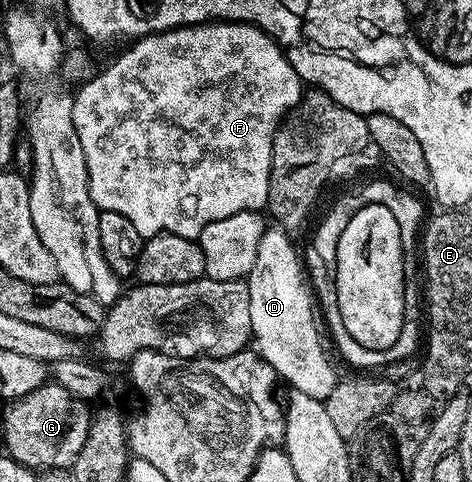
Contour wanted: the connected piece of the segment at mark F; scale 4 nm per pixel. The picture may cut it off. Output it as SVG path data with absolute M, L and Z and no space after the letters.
M210 21L204 25L184 25L162 33L138 37L126 53L121 53L105 70L94 72L90 81L84 82L73 97L73 122L79 135L79 147L83 147L83 159L87 163L89 194L102 213L115 211L131 219L135 231L142 239L160 233L174 233L194 239L200 238L203 227L215 219L225 219L239 211L264 210L268 203L268 181L272 171L272 143L278 126L287 114L303 100L301 76L291 67L286 50L258 25L244 25L242 21Z

